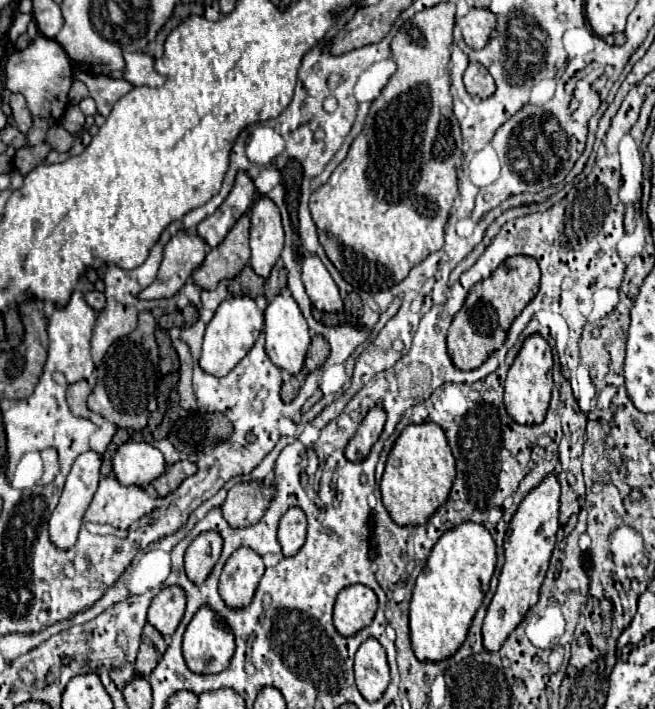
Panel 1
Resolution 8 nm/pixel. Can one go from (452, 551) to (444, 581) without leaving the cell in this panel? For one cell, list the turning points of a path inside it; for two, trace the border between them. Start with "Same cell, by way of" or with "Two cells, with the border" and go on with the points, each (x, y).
Same cell, by way of (449, 567)

